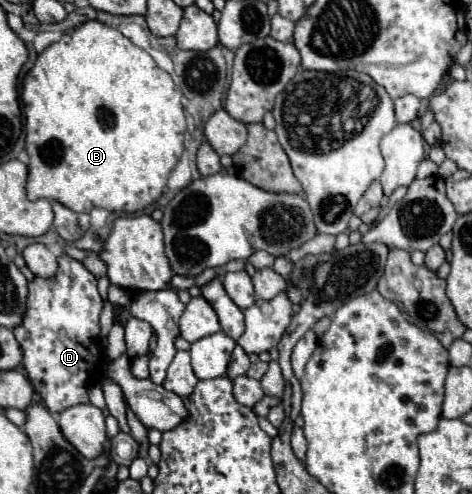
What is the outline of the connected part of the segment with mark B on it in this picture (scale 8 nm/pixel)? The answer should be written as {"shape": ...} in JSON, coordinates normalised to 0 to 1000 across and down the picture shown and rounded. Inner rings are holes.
{"shape":[[[191,40],[174,53],[140,65],[123,85],[106,89],[76,121],[72,138],[55,150],[47,166],[47,215],[55,231],[55,308],[64,316],[64,352],[59,352],[59,397],[64,405],[119,405],[157,429],[191,429],[195,421],[220,421],[233,429],[297,429],[326,405],[335,405],[352,381],[356,352],[377,328],[377,316],[390,308],[390,267],[394,267],[394,235],[386,219],[386,186],[369,170],[364,154],[331,134],[326,117],[280,89],[250,57]]]}

